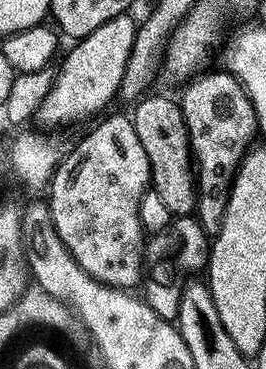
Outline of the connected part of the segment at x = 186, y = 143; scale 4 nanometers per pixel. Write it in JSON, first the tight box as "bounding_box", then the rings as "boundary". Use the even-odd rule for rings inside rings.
{"bounding_box":[133,94,196,217],"boundary":[[[146,94],[133,105],[135,132],[150,163],[152,191],[160,194],[160,202],[168,206],[175,217],[189,217],[196,208],[196,192],[186,176],[186,164],[190,162],[190,135],[182,117],[182,109],[177,99]]]}

